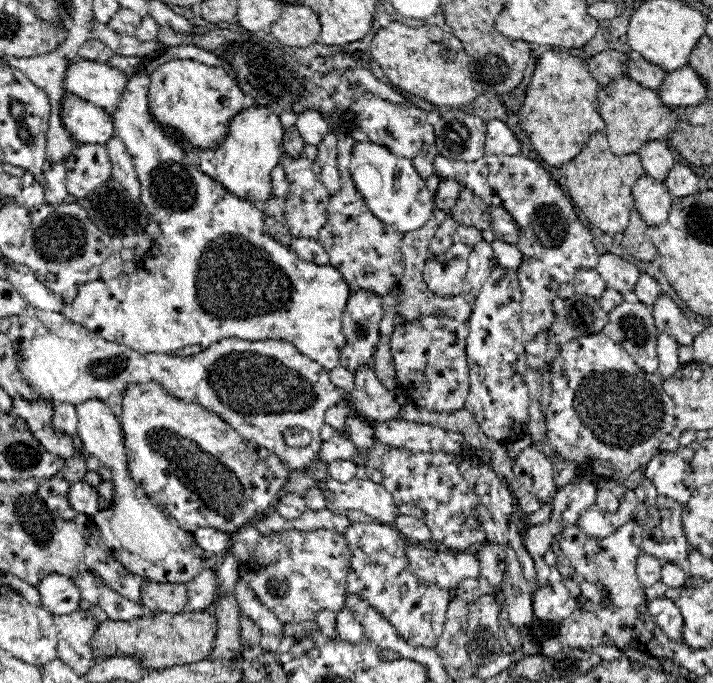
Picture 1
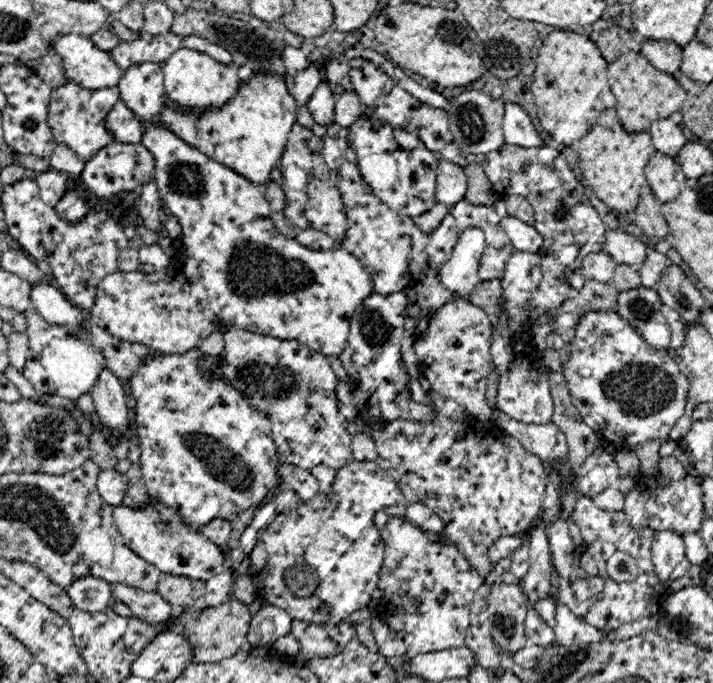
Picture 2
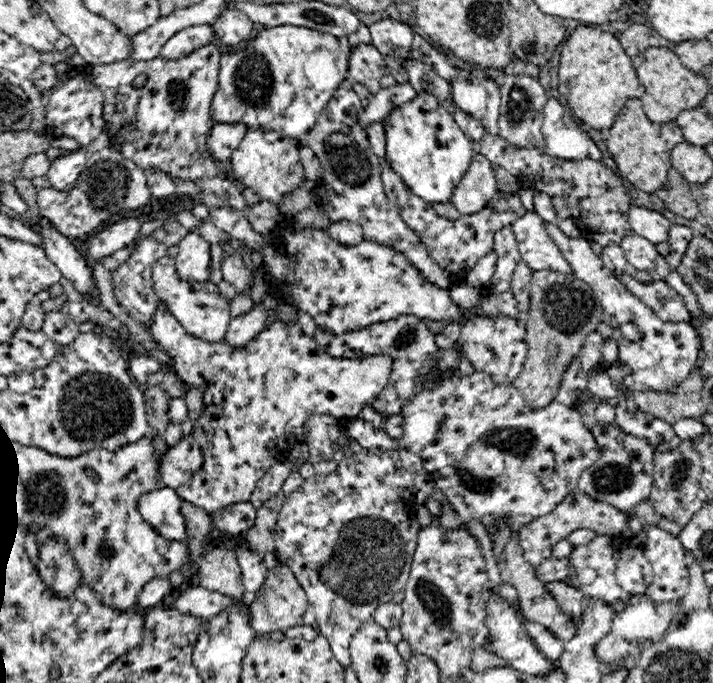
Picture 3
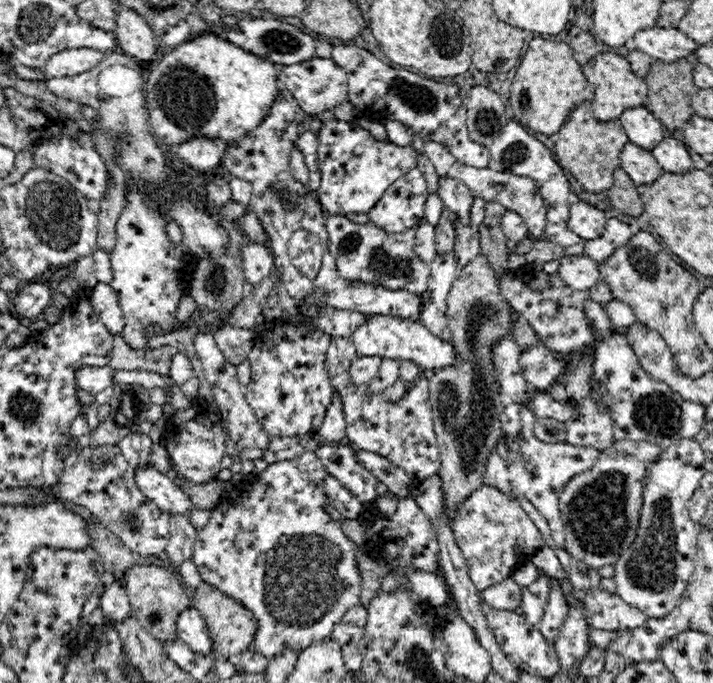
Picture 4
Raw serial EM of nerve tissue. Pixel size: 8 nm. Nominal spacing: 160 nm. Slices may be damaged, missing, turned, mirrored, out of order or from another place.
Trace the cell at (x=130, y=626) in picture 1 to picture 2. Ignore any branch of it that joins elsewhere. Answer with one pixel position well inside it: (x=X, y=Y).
(x=214, y=634)

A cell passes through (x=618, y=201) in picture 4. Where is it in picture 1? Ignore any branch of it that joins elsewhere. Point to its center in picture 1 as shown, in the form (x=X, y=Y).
(x=637, y=241)

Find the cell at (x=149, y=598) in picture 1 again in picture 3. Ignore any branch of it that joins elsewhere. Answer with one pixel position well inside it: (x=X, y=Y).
(x=220, y=570)

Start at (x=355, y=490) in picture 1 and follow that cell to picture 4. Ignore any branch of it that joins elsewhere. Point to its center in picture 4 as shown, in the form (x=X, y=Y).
(x=269, y=542)

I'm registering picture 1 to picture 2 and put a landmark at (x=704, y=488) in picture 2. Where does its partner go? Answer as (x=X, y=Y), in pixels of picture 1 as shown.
(x=684, y=506)

